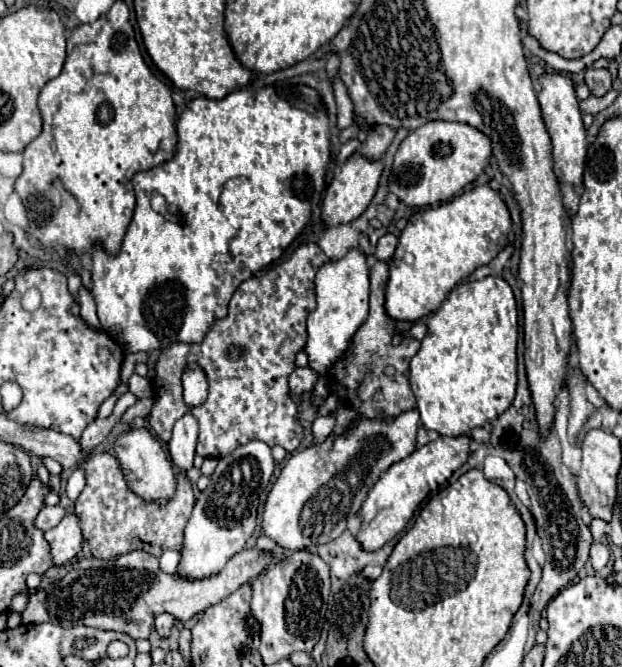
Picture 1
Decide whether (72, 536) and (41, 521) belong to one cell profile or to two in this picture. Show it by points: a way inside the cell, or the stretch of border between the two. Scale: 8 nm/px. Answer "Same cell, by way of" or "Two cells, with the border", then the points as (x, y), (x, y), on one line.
Two cells, with the border (44, 532), (48, 531), (48, 529), (52, 529), (52, 527), (56, 527), (56, 525), (60, 523), (60, 521), (66, 515)

